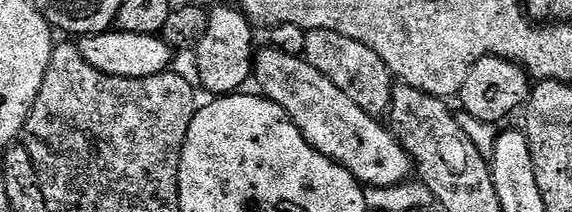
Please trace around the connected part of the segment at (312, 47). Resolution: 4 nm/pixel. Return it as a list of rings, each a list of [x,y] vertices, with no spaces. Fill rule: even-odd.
[[[315,30],[306,33],[304,59],[317,69],[339,90],[357,103],[370,116],[382,117],[391,106],[391,96],[394,81],[391,72],[378,58],[373,50],[369,49],[356,39],[346,38],[331,30]]]

